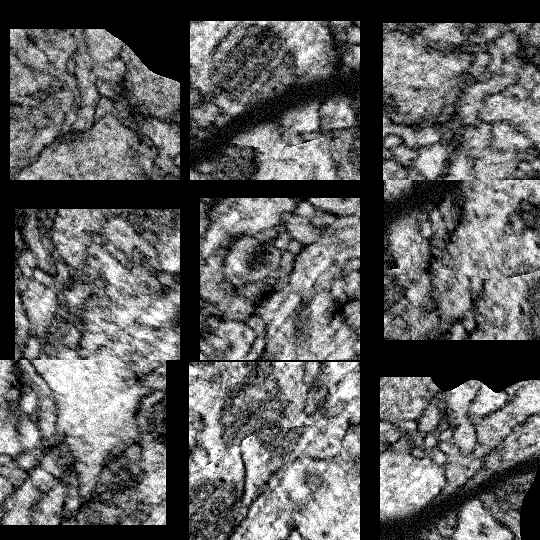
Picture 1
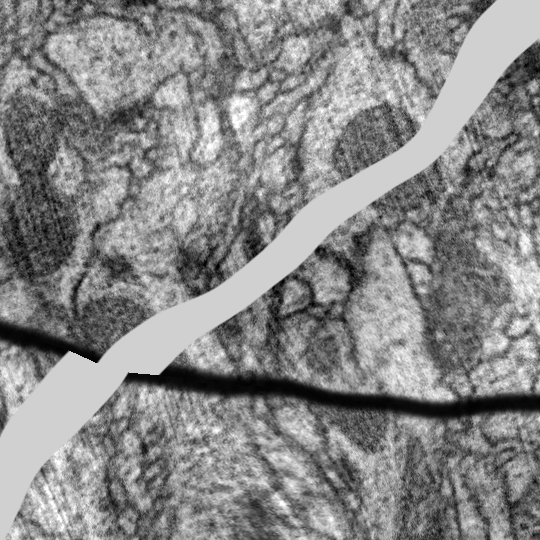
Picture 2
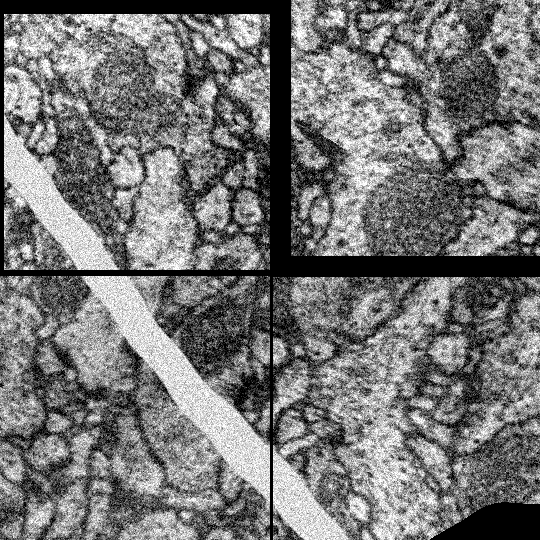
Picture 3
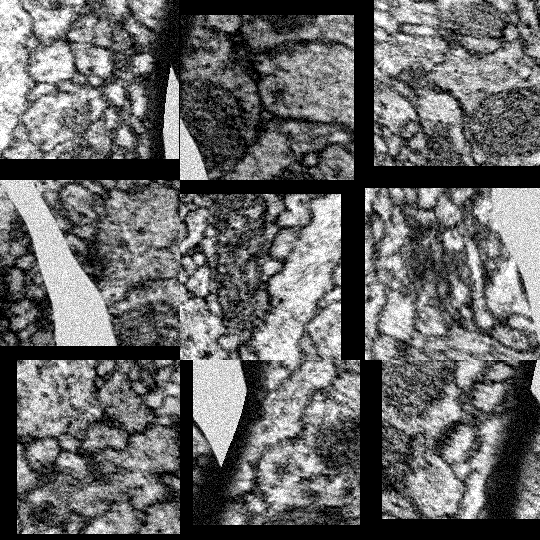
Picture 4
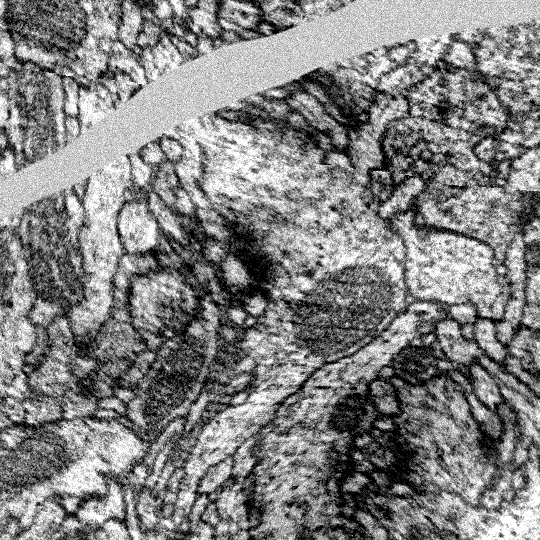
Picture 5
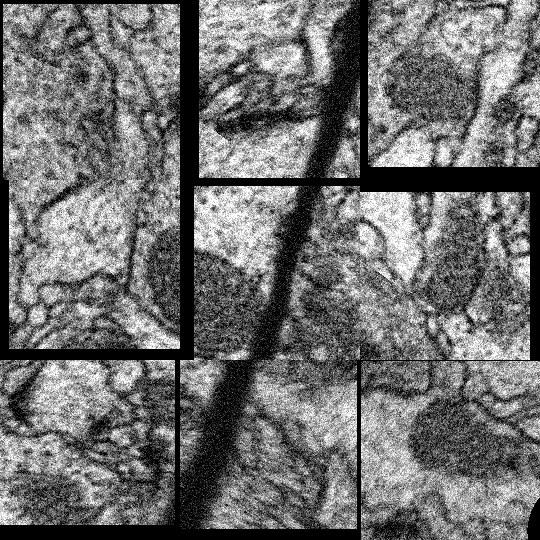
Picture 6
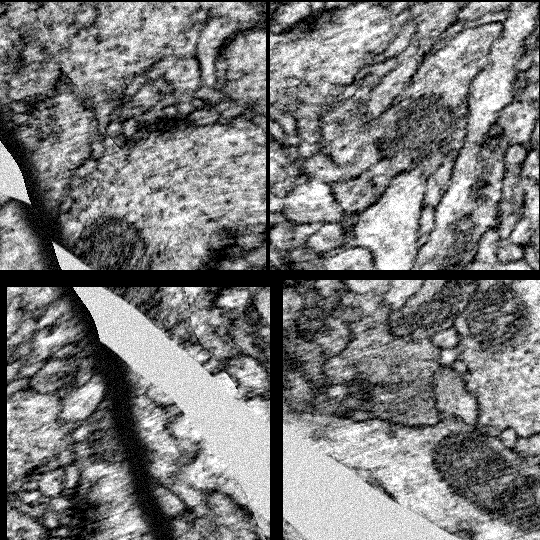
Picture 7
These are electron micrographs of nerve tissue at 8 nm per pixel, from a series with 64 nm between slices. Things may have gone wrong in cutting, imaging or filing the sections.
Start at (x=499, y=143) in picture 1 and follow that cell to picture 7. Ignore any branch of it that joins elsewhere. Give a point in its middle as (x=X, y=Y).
(x=183, y=76)

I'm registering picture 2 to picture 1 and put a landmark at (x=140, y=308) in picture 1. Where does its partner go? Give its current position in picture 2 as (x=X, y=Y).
(x=200, y=422)

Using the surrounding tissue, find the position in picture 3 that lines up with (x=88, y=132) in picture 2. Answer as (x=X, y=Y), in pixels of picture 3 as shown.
(x=425, y=3)

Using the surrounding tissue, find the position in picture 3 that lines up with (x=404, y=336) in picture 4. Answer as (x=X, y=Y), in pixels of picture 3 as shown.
(x=205, y=81)

